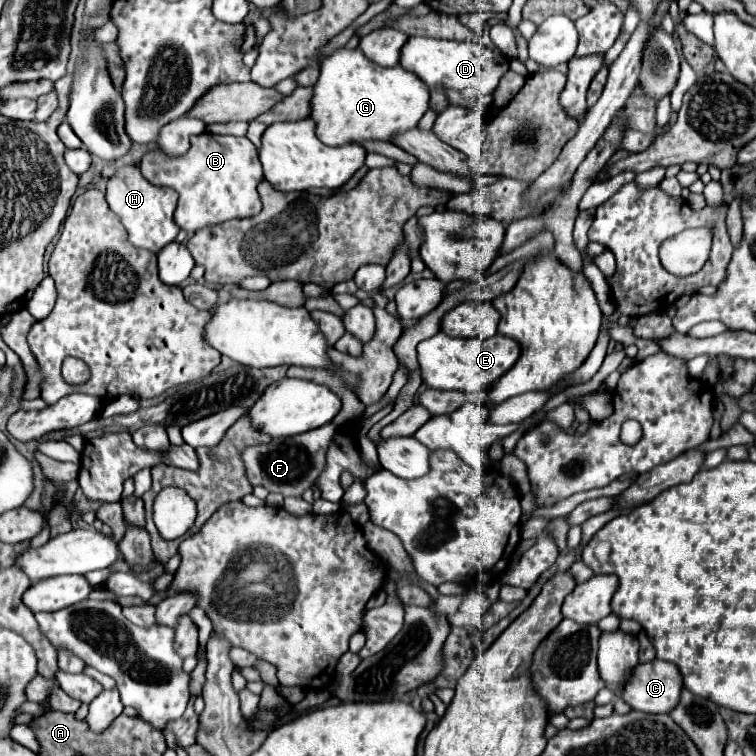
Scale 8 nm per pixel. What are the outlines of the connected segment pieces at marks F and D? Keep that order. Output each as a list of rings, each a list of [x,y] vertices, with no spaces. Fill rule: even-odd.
[[[328,423],[326,427],[318,427],[314,431],[306,431],[302,435],[272,439],[268,445],[250,445],[240,453],[240,459],[246,467],[246,477],[252,487],[264,487],[268,493],[282,493],[284,497],[294,495],[302,497],[306,489],[314,485],[318,475],[322,475],[326,467],[326,451],[338,433],[336,423]]]
[[[410,37],[408,43],[402,47],[400,65],[406,71],[416,73],[430,89],[442,87],[450,105],[472,108],[472,101],[476,97],[488,95],[498,87],[502,75],[508,71],[510,61],[500,51],[494,51],[480,43]]]

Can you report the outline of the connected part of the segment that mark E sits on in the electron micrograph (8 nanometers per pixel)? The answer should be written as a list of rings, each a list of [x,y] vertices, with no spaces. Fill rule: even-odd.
[[[444,331],[418,343],[418,361],[422,367],[422,381],[432,389],[462,391],[462,393],[484,393],[488,391],[506,371],[514,367],[520,357],[518,341],[502,337],[500,333],[490,339],[460,339],[448,337]]]

